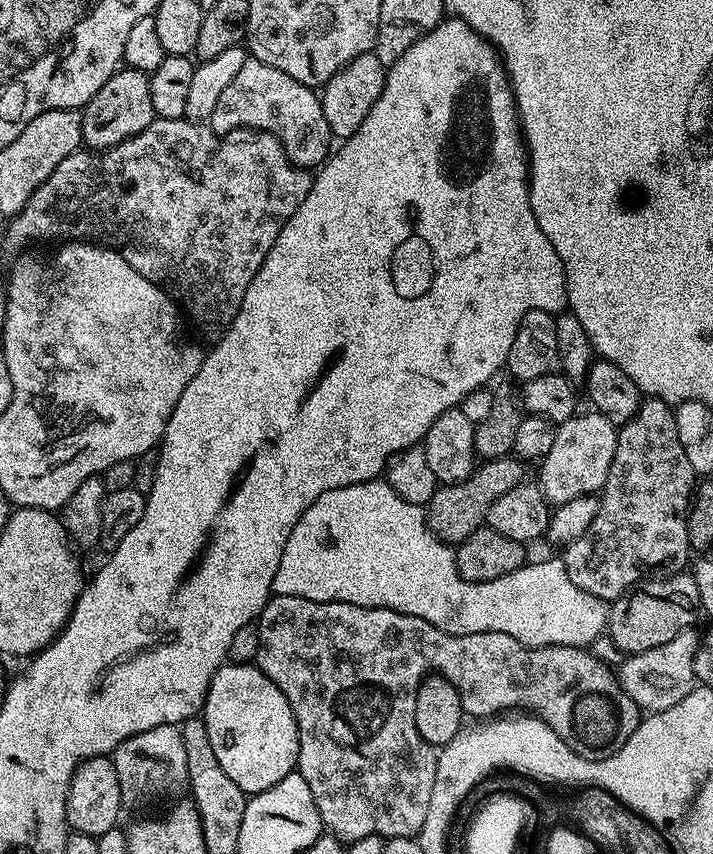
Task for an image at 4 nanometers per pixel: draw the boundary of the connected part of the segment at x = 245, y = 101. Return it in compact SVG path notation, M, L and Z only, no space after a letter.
M246 58L242 62L242 67L238 69L238 74L234 74L234 79L226 85L226 90L222 90L222 95L214 106L210 127L216 131L217 136L236 134L241 130L268 132L279 138L292 164L309 170L319 169L323 165L334 144L332 131L326 122L326 114L322 114L319 95L302 82L294 82L290 74L282 74L282 70L274 70L274 66L266 66L266 62L255 58Z

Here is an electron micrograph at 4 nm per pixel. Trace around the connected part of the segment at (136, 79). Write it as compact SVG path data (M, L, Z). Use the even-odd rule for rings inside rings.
M127 66L121 67L108 81L90 98L82 111L83 143L92 150L103 150L120 144L126 138L146 130L153 120L157 119L154 102L150 102L149 73L139 72Z

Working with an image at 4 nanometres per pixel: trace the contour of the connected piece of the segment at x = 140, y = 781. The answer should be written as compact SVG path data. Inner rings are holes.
M175 724L156 726L124 739L110 754L110 759L118 775L120 798L125 805L144 804L147 800L160 800L163 796L185 791L188 779L186 748Z

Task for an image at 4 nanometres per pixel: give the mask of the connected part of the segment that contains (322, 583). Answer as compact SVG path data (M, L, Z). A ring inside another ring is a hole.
M377 478L367 480L354 486L342 486L338 490L326 490L326 494L318 497L313 504L305 510L302 518L290 530L290 538L286 538L286 546L282 558L278 562L278 574L274 574L272 591L278 596L297 596L307 600L317 600L318 602L346 602L354 606L363 608L389 608L402 614L410 614L414 618L422 618L434 626L438 626L444 632L452 636L461 636L462 634L478 634L479 632L497 632L498 634L510 634L518 642L522 642L527 648L545 648L546 646L574 646L583 648L592 646L592 643L601 635L605 635L608 627L609 605L600 600L594 594L586 594L570 580L570 574L566 572L566 566L563 559L544 560L541 564L525 563L524 567L514 570L510 574L502 574L502 578L494 578L490 582L470 582L464 580L458 574L458 562L456 561L456 548L451 544L445 544L444 541L432 533L428 526L428 517L425 509L414 502L406 502L395 490L388 485L387 479Z

